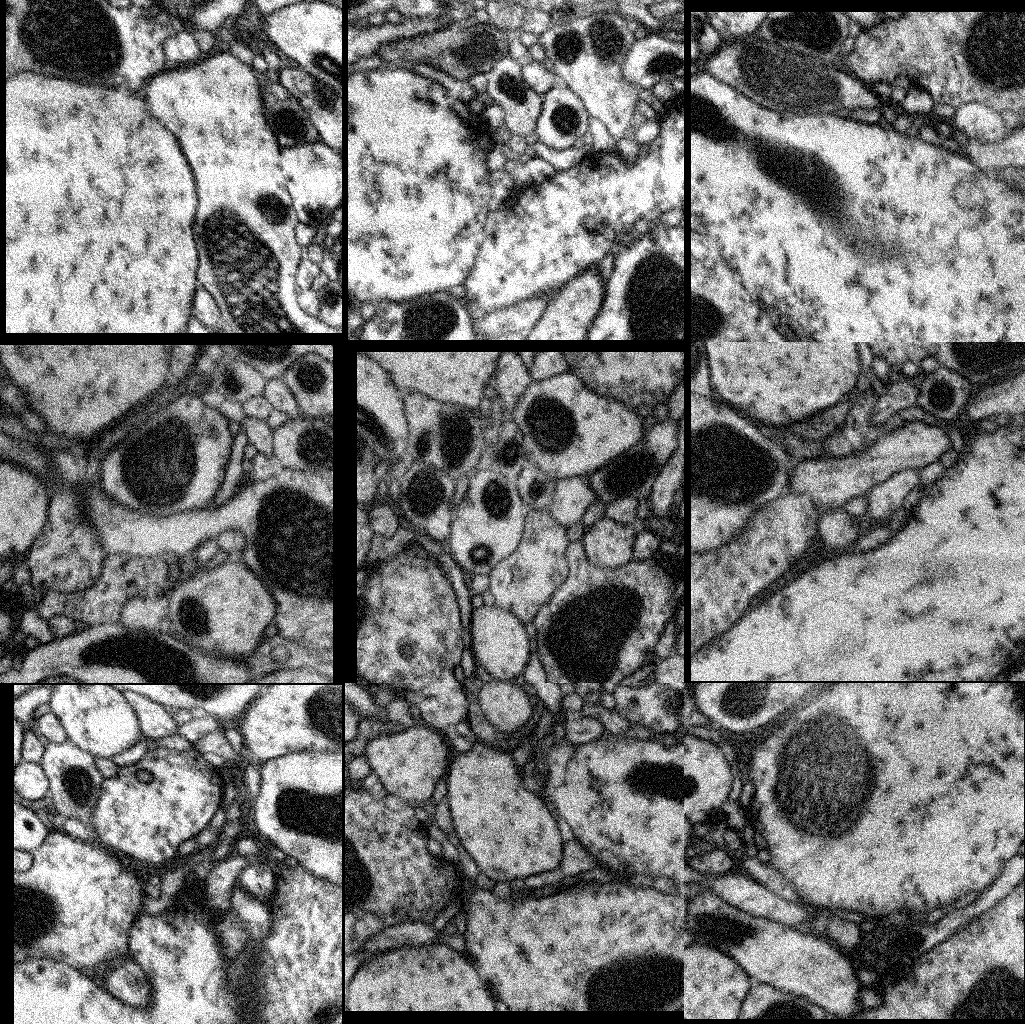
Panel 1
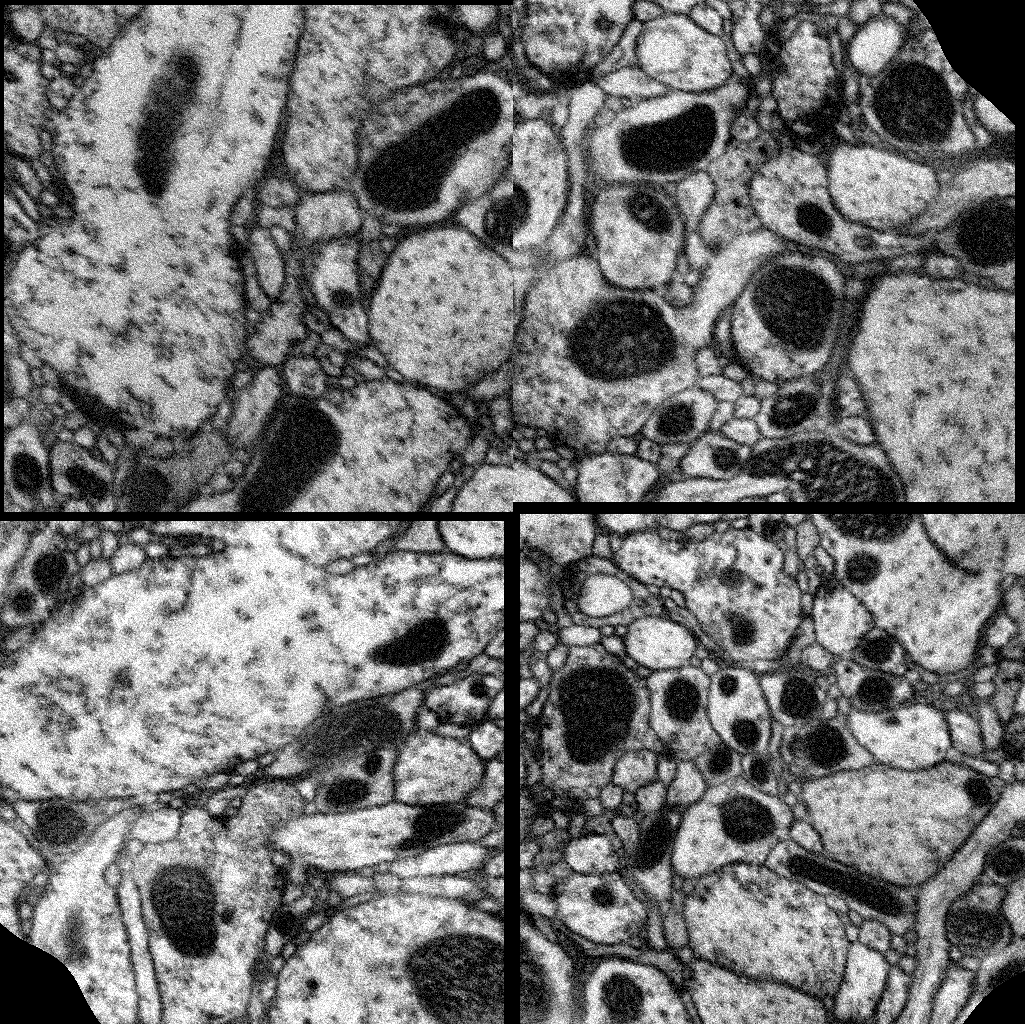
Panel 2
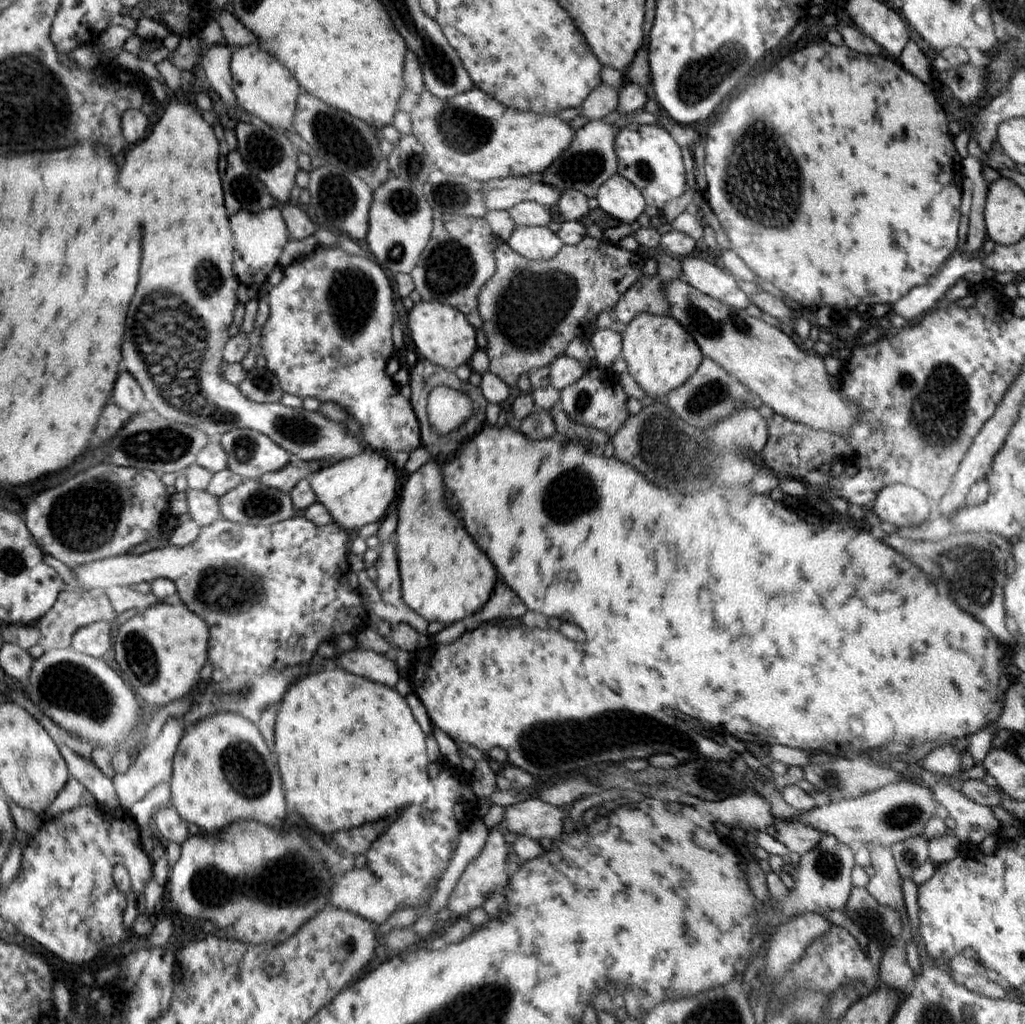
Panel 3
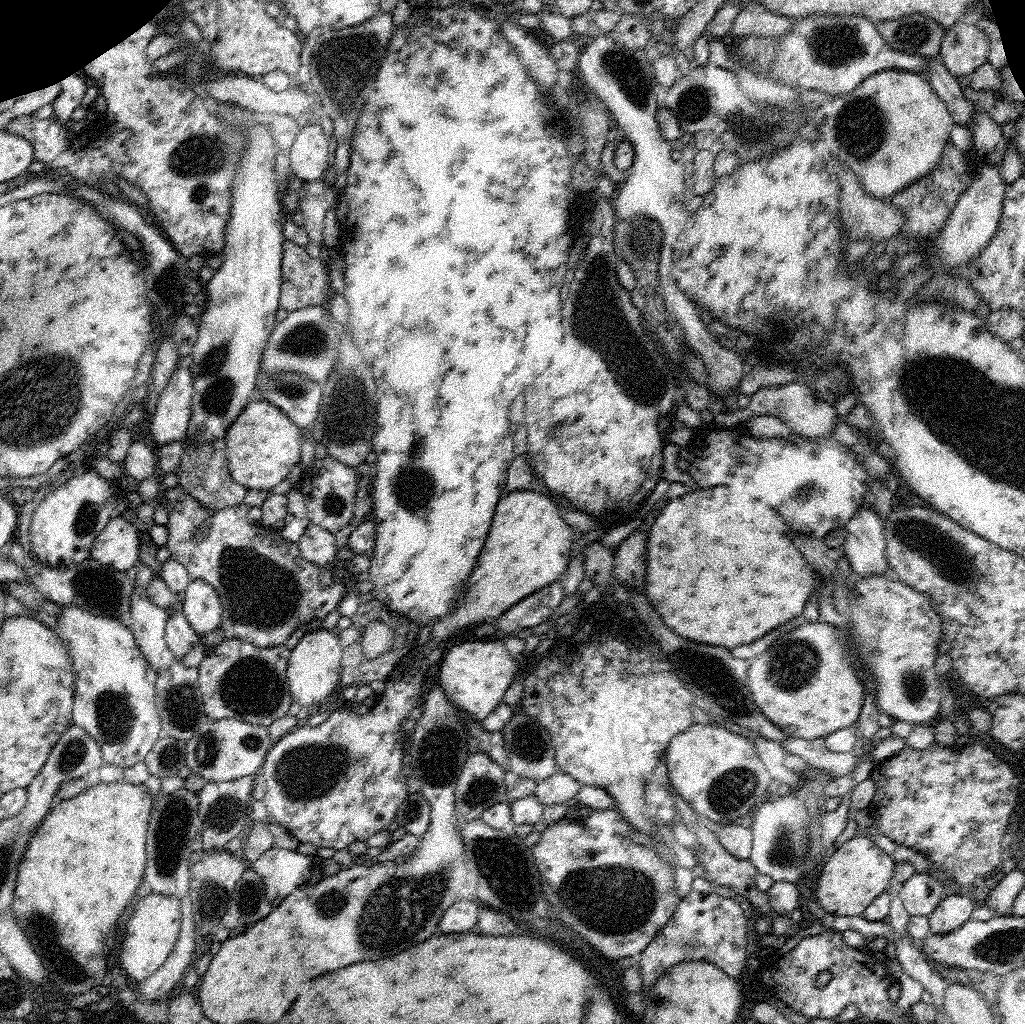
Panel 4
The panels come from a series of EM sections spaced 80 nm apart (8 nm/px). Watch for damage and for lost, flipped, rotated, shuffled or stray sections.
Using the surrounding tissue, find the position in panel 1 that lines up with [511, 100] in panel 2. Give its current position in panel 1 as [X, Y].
[263, 796]

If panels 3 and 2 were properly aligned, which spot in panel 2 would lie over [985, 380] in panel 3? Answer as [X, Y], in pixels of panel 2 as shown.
[172, 965]

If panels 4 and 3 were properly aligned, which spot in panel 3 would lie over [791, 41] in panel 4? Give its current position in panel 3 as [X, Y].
[829, 991]

